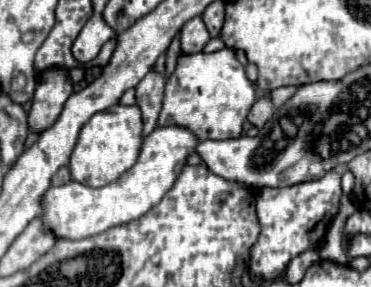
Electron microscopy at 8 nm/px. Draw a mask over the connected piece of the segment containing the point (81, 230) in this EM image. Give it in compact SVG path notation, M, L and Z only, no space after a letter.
M155 127L145 141L137 163L117 177L113 183L103 187L89 187L77 181L69 181L61 187L51 187L43 199L43 223L65 239L83 239L107 231L109 227L129 223L145 215L155 207L163 195L175 185L179 173L187 165L187 157L195 153L199 139L187 127Z

